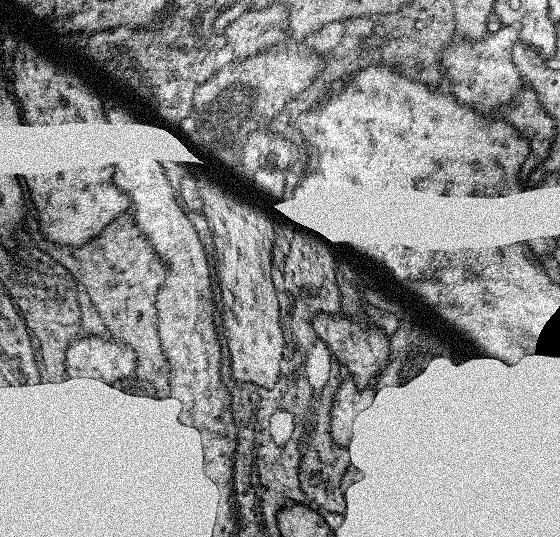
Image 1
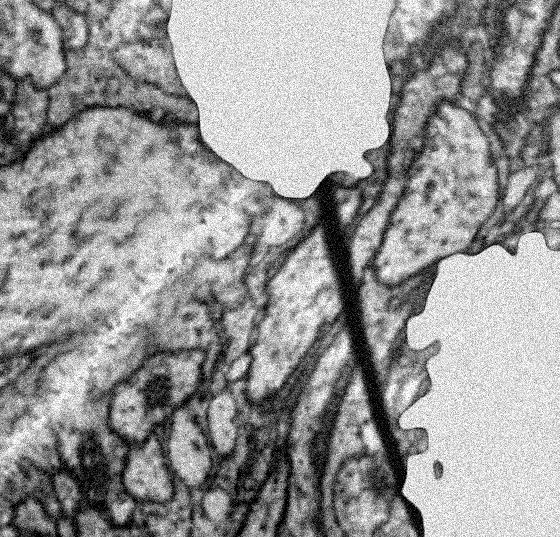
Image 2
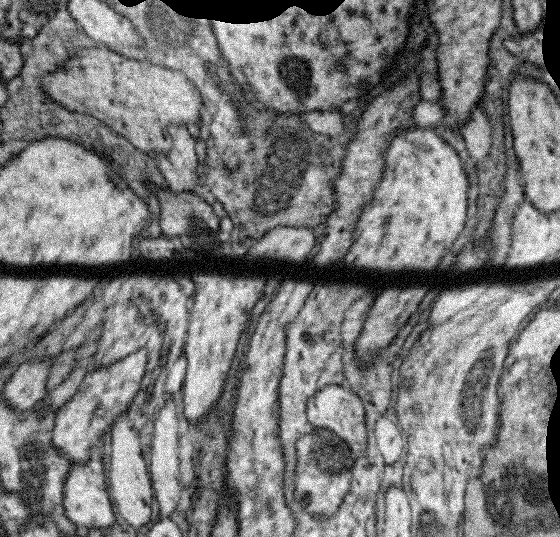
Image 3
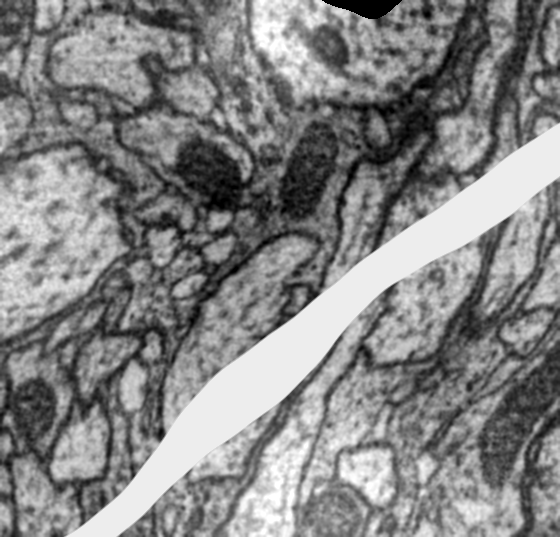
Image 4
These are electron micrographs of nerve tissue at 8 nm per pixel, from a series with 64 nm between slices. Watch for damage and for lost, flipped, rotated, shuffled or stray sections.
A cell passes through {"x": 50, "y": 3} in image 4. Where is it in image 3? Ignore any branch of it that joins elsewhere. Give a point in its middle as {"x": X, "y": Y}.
{"x": 7, "y": 53}

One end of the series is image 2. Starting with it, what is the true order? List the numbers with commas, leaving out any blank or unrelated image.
2, 3, 1, 4

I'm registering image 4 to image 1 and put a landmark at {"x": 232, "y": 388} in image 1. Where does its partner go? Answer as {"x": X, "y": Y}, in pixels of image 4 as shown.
{"x": 232, "y": 484}

